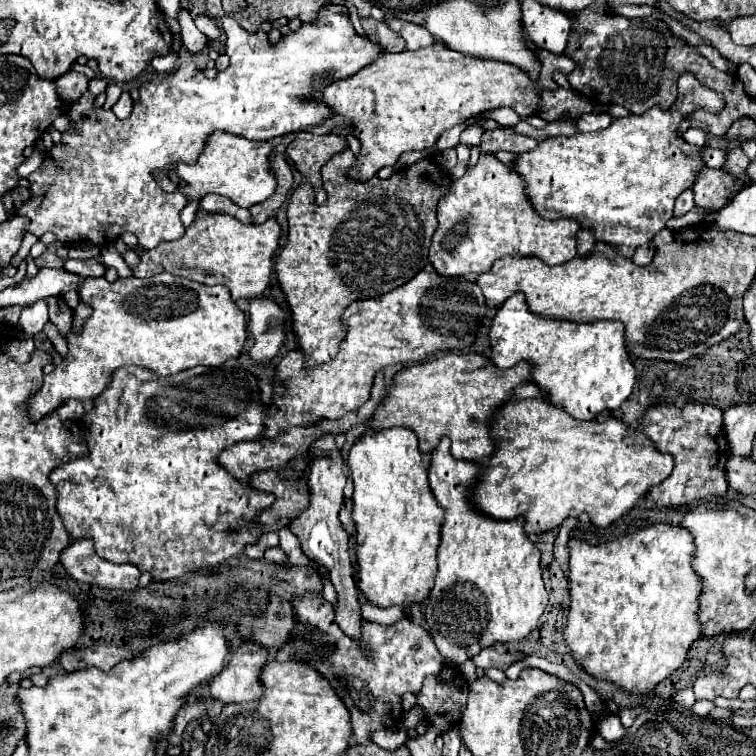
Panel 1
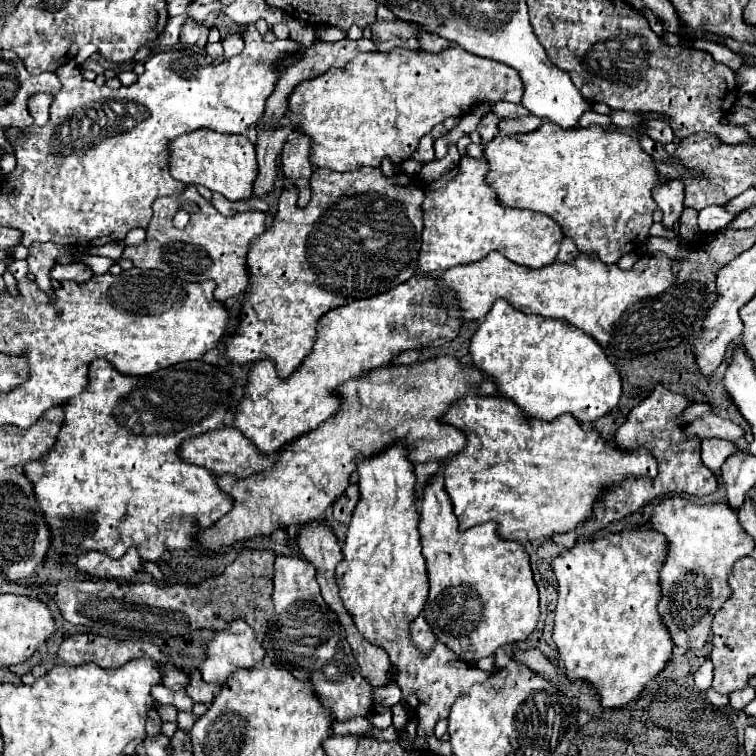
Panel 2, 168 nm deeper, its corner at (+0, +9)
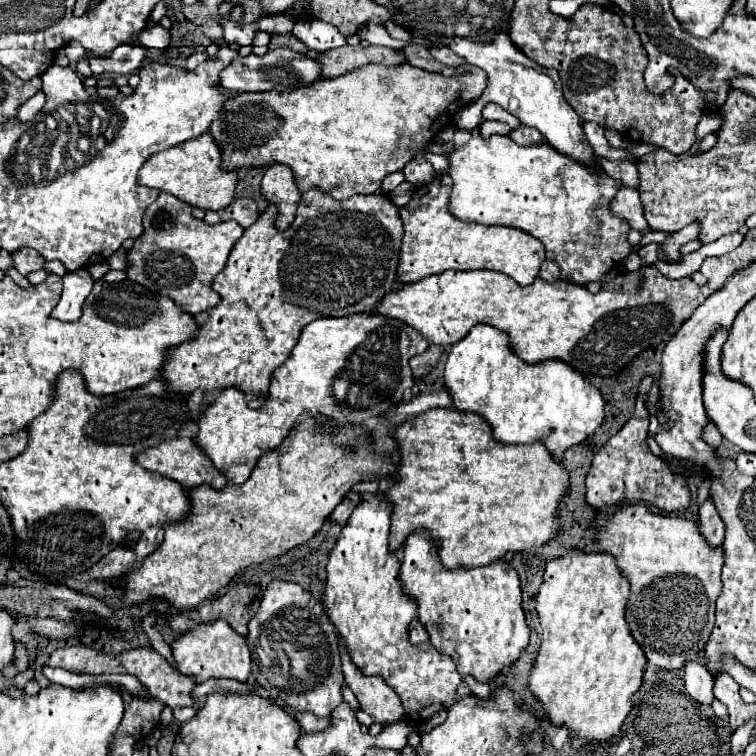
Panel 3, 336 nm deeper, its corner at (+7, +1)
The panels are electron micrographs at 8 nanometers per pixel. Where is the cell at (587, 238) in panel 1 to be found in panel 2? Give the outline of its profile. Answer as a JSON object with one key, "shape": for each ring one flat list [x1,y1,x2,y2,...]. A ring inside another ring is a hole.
{"shape":[[564,237,564,241,560,243,560,251,558,251,558,261,560,263,570,263,570,261,574,261,578,257,578,251,576,251,576,245,568,239,568,237]]}

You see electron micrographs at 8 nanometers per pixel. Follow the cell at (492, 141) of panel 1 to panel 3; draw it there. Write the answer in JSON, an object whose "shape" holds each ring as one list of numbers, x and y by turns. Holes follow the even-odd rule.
{"shape":[[525,125,513,129,513,131,509,133,509,137,511,137,515,143,519,143,519,145,527,145,527,143,539,143,539,141,543,141,543,135,541,135,537,129,533,129,533,127,525,127]]}

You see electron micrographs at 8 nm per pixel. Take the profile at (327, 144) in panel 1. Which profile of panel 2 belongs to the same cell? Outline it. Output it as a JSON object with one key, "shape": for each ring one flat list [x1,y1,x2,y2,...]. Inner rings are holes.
{"shape":[[302,133,290,135,290,139,284,143,284,155,280,155,280,169,284,173,284,179,288,179,292,185,300,189,298,205,306,207,310,201,310,141]]}

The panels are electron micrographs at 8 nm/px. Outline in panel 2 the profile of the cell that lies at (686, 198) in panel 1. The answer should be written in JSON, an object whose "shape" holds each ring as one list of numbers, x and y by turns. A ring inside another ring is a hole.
{"shape":[[670,181,670,185,658,185,652,189,652,197,664,213,664,227,672,229,684,209,684,185,680,181]]}

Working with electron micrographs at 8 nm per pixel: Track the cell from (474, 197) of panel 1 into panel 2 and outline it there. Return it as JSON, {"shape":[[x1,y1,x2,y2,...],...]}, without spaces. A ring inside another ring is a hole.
{"shape":[[462,157,458,167,426,185,426,197,422,201,424,231,418,257,420,271,438,275,454,265,480,261,490,251,500,251,510,261,532,269,556,261,562,241,560,227,546,215,502,207,484,181,486,171,488,165,484,161]]}

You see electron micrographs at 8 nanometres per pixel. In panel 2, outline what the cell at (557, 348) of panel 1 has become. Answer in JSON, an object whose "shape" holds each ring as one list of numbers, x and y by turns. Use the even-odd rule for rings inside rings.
{"shape":[[498,299,494,303,484,323,472,335,470,355,472,365,494,379,498,395,516,403,524,417,554,421,558,415,570,413,580,425,590,425,602,415,610,413,618,405,622,393,622,379,616,367,608,361,602,347,592,341,592,337,572,325,566,325,564,321,542,319,538,315,524,315,510,307,504,299]]}

